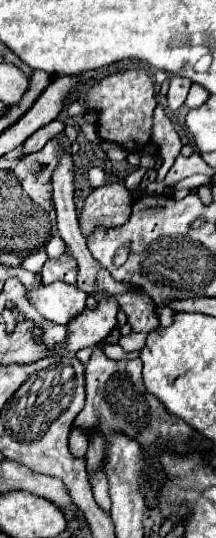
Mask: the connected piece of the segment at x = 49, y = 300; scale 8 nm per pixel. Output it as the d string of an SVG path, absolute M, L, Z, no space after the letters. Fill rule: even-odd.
M56 281L52 285L40 285L28 291L28 299L36 305L42 317L48 317L48 321L68 325L86 309L88 293L80 291L76 285Z

